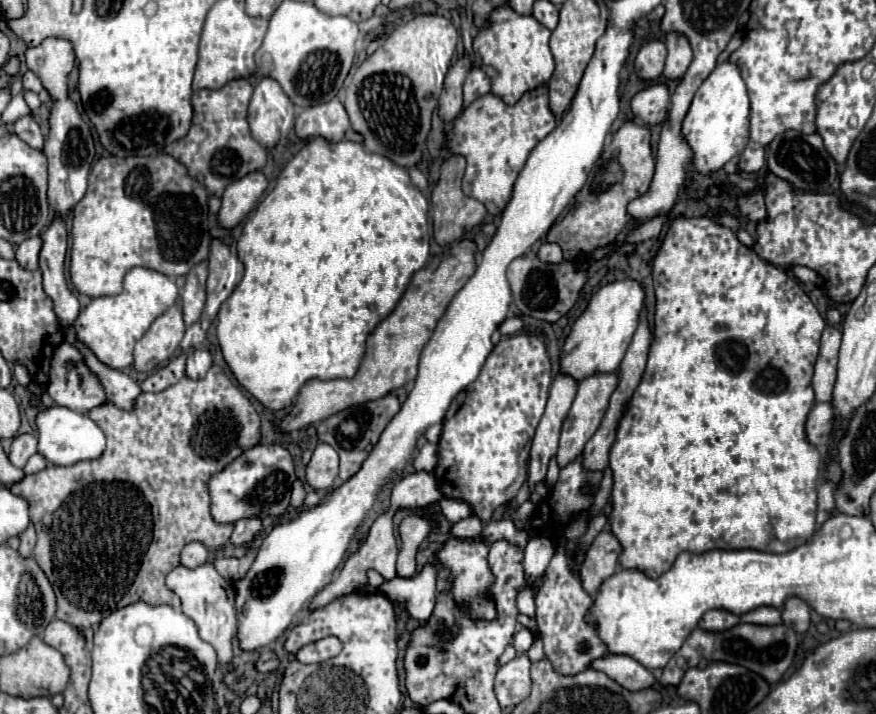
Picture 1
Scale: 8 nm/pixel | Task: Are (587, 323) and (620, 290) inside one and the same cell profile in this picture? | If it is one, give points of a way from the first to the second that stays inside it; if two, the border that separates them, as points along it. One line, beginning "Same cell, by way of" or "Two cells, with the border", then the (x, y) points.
Same cell, by way of (602, 309)

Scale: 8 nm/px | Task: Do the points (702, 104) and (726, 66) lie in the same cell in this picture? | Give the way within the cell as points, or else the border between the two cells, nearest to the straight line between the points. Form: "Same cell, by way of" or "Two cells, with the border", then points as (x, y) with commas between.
Same cell, by way of (709, 109)

